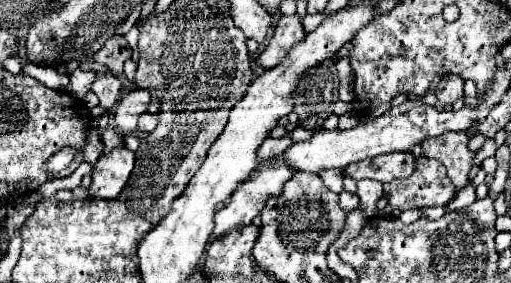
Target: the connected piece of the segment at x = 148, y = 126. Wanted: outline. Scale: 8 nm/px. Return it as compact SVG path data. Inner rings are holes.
M147 112L147 114L141 114L139 126L137 126L139 132L147 134L147 132L151 132L155 126L157 126L157 116L155 116L155 114L149 114L149 112Z

